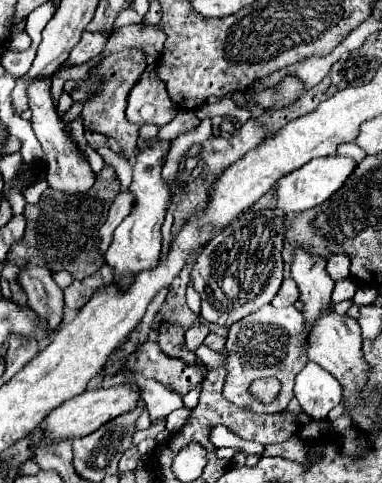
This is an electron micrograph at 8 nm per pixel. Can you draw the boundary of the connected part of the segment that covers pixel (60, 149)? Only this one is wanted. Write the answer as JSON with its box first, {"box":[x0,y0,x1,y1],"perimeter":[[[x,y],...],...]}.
{"box":[27,76,95,196],"perimeter":[[[45,76],[41,80],[31,80],[29,86],[27,86],[29,110],[33,112],[31,126],[33,126],[33,132],[35,132],[37,140],[43,146],[43,160],[49,166],[49,170],[47,170],[47,184],[49,184],[49,188],[59,190],[61,194],[67,194],[67,196],[81,194],[81,192],[87,192],[93,186],[95,176],[93,176],[93,172],[89,168],[89,162],[85,162],[77,154],[77,144],[69,140],[69,136],[67,136],[67,132],[63,128],[63,122],[59,120],[59,116],[55,112],[55,104],[51,100],[49,86],[51,86],[51,76]]]}

